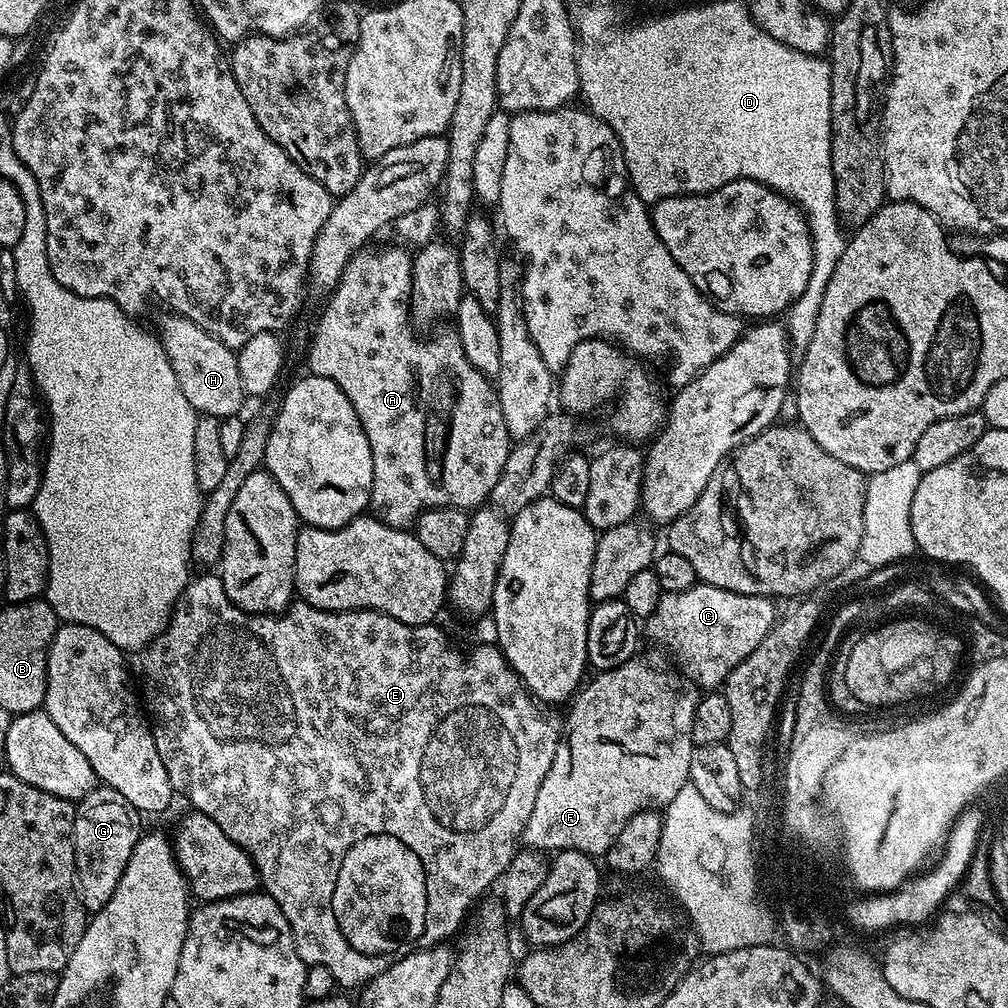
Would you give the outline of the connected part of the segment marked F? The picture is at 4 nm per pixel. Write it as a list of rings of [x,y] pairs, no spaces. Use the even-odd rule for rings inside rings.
[[[633,658],[617,668],[596,672],[593,680],[589,679],[577,691],[570,704],[572,709],[562,720],[558,754],[554,754],[554,762],[550,762],[550,770],[542,778],[538,798],[534,798],[534,810],[526,818],[522,837],[525,849],[545,854],[578,850],[593,858],[603,857],[634,813],[649,806],[667,806],[674,794],[688,783],[694,747],[692,723],[701,693],[687,676],[676,674],[672,680],[666,669],[655,668],[640,659]]]

